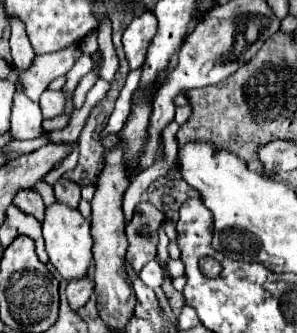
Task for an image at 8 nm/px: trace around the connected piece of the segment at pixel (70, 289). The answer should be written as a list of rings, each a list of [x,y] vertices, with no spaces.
[[[84,278],[84,280],[72,280],[66,286],[66,298],[68,298],[68,306],[72,306],[72,310],[80,310],[88,298],[92,296],[94,290],[94,282],[92,278]]]

